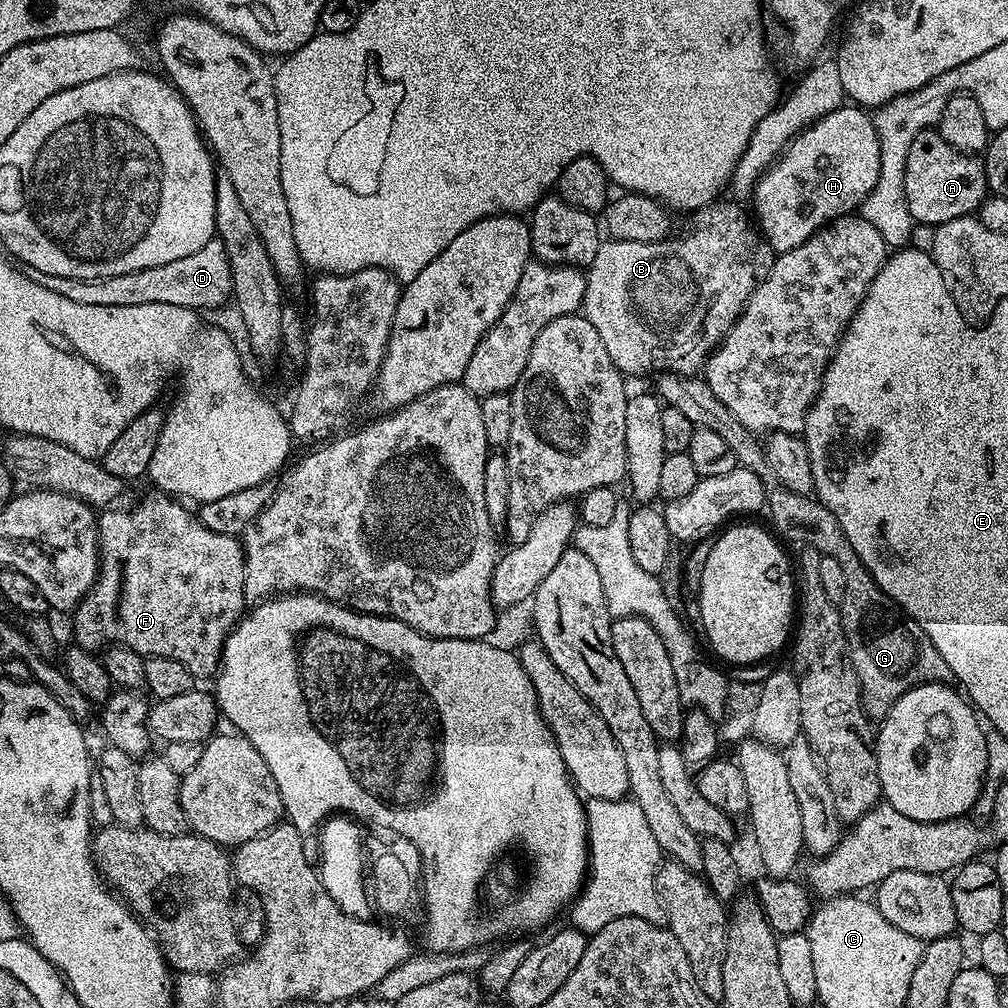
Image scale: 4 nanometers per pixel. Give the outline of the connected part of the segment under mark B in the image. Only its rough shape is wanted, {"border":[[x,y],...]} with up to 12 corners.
{"border":[[741,205],[605,239],[582,314],[625,377],[696,374],[777,253]]}

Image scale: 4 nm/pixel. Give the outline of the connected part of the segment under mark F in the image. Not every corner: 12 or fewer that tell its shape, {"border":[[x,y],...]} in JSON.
{"border":[[151,491],[99,513],[85,650],[215,677],[243,543]]}

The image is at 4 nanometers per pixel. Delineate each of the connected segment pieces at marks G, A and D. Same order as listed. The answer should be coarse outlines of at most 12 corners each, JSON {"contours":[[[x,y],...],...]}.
{"contours":[[[772,486],[771,527],[842,562],[838,607],[869,717],[952,680],[926,630],[877,586],[838,518]],[[936,130],[906,154],[913,221],[973,215],[990,192],[981,157]],[[219,238],[186,258],[97,280],[39,277],[82,306],[229,303]]]}

